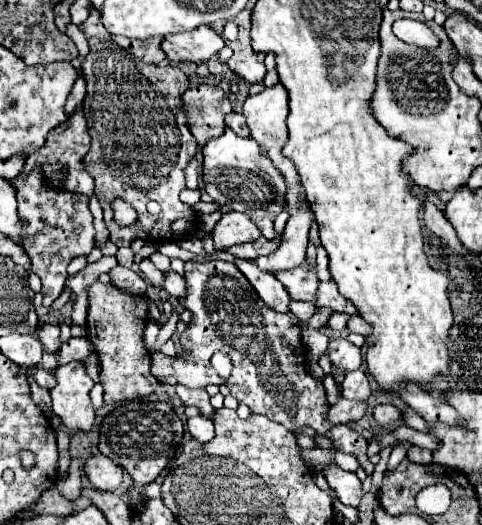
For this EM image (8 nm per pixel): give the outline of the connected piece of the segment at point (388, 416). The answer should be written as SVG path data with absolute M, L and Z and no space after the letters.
M376 405L372 409L372 417L380 425L390 425L400 417L400 411L394 405Z

